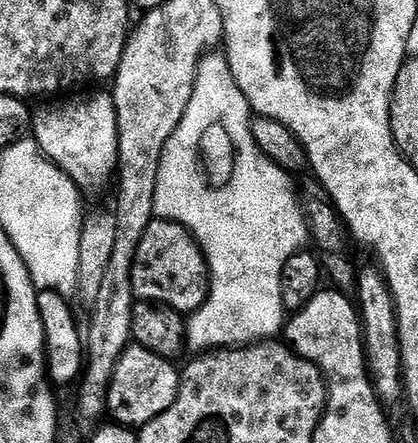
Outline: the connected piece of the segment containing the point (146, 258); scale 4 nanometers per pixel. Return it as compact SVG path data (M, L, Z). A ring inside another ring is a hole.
M153 218L152 222L146 225L132 258L131 294L142 303L161 303L175 311L191 313L208 299L209 286L208 259L204 256L203 249L196 244L196 238L173 219Z

